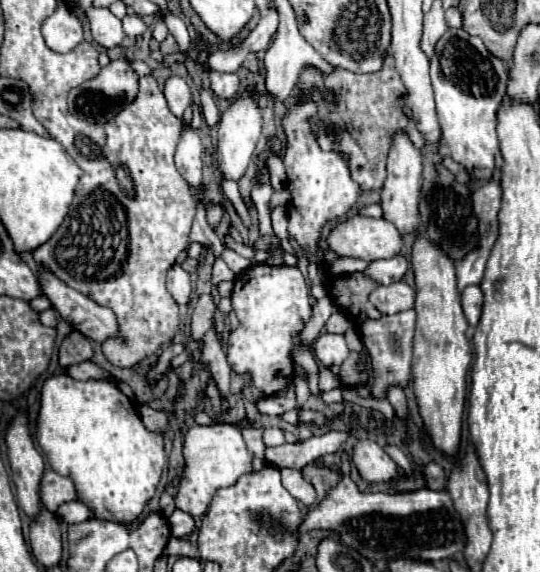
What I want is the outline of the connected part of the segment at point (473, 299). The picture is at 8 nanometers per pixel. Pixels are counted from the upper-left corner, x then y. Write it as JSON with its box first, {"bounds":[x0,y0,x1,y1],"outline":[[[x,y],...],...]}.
{"bounds":[462,285,482,327],"outline":[[[470,285],[462,291],[462,309],[472,327],[476,327],[482,313],[482,291],[478,285]]]}

